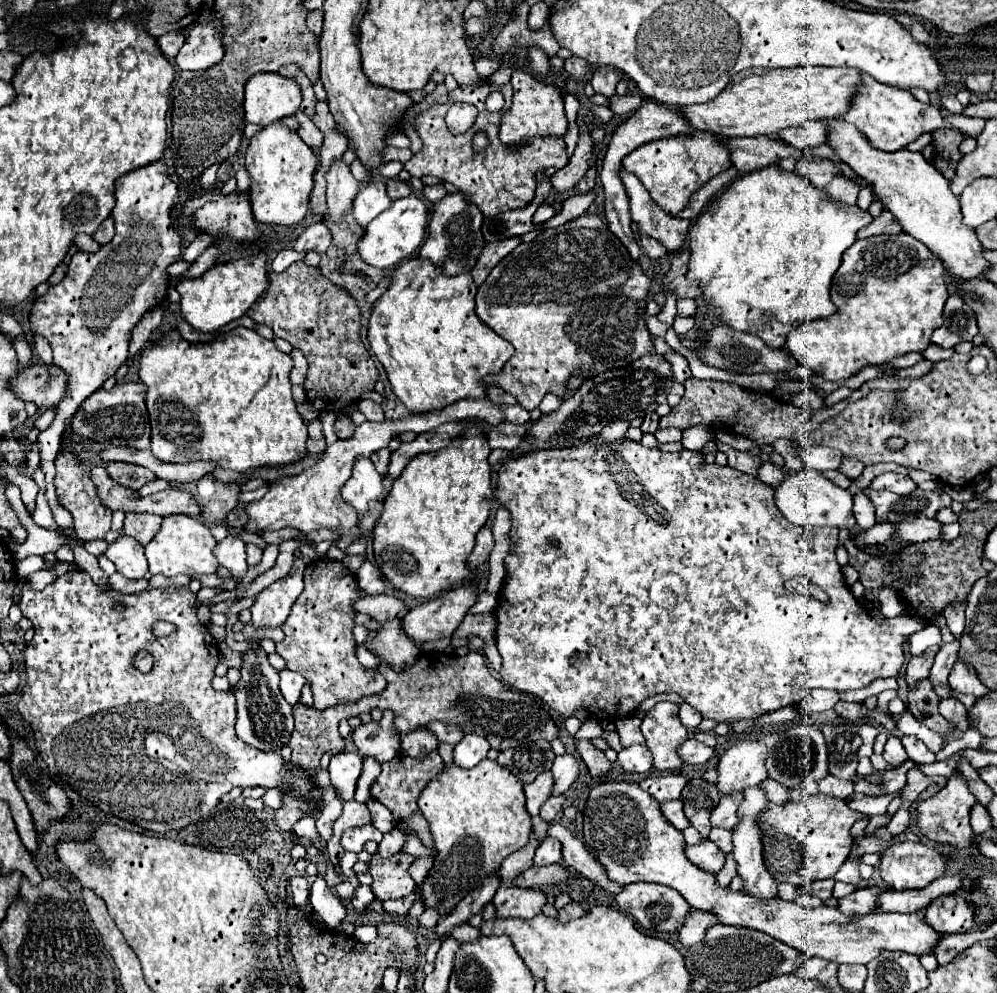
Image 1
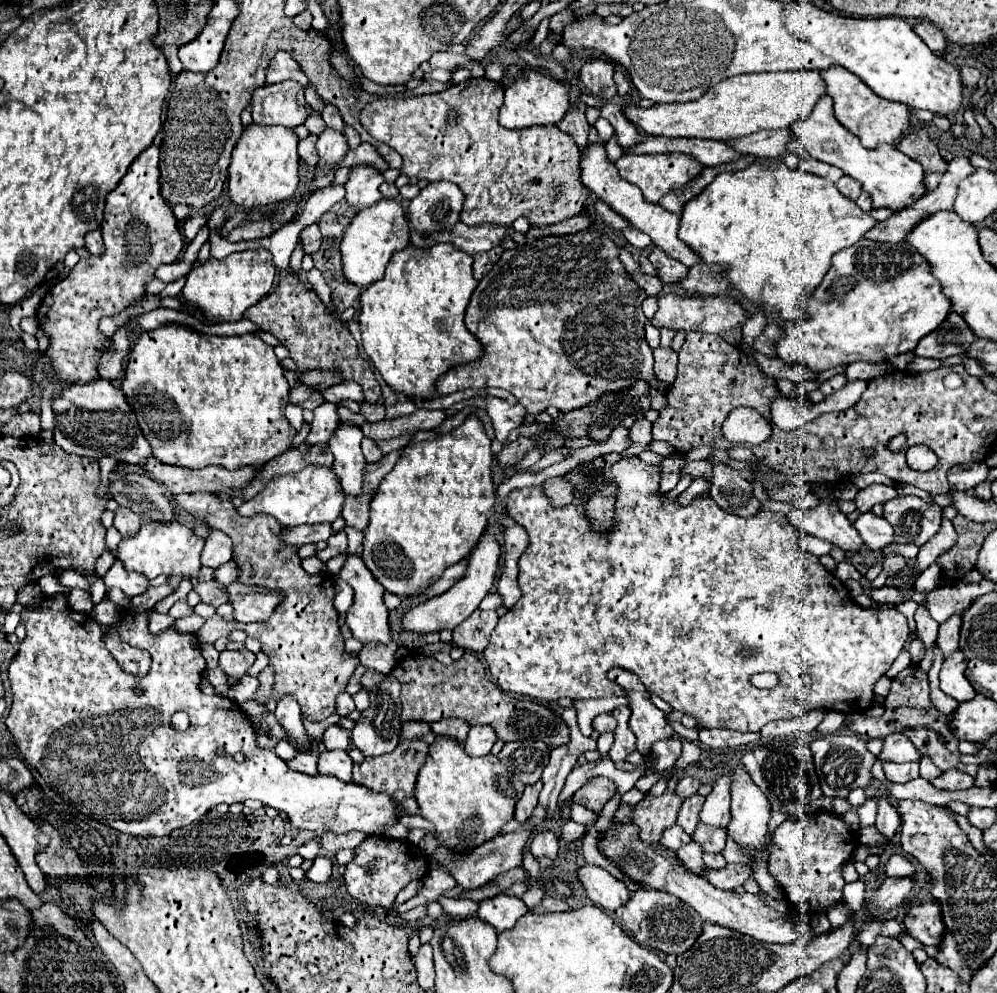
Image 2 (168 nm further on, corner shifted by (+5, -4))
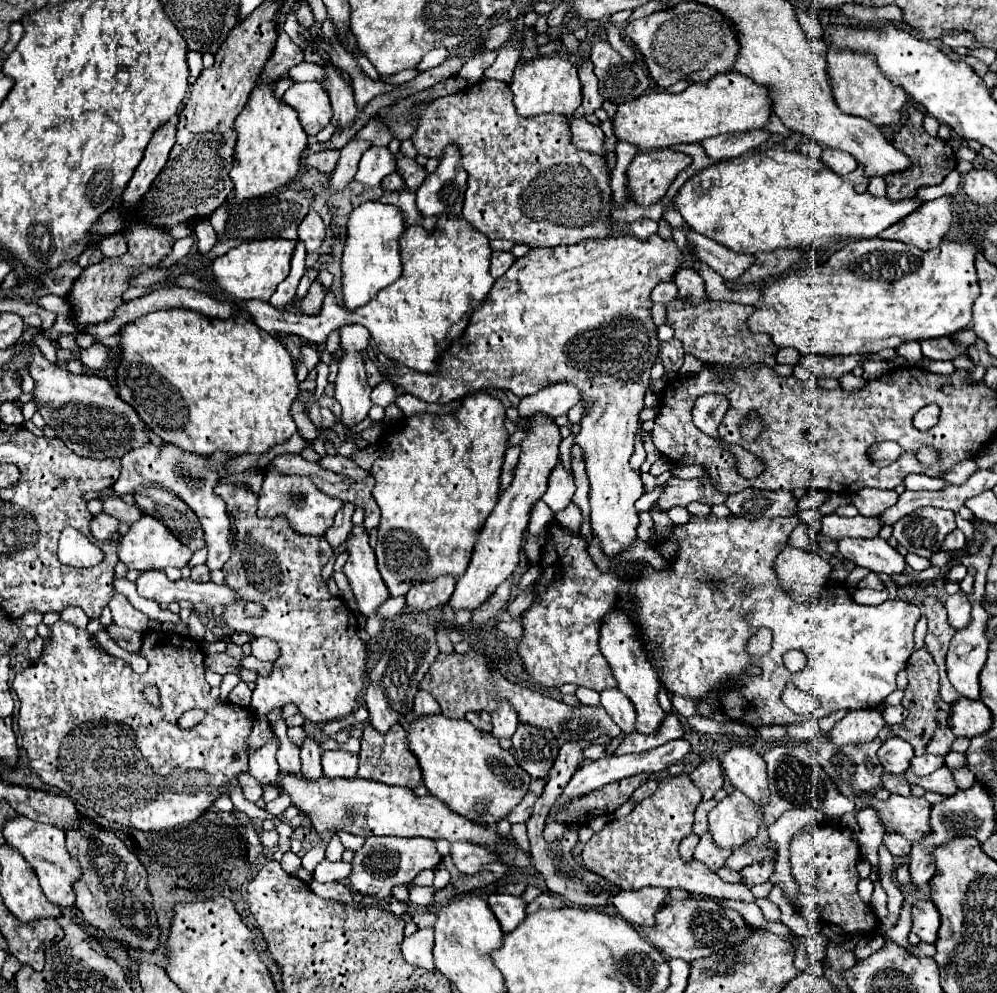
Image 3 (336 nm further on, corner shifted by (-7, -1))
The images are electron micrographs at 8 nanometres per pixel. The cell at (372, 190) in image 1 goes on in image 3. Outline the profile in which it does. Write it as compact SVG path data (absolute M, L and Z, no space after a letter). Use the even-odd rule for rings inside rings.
M372 146L360 160L356 180L366 186L380 186L380 180L390 172L396 172L394 154L386 146Z

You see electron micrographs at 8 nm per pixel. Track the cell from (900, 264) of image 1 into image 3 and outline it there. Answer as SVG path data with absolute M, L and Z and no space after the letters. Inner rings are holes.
M868 238L848 242L842 250L832 254L824 264L796 270L790 276L768 282L760 300L754 304L754 312L746 324L754 334L768 334L778 348L796 348L800 354L856 354L858 350L898 348L908 340L940 338L966 330L972 322L972 304L978 296L976 282L976 254L978 246L940 242L930 252L922 252L910 244Z

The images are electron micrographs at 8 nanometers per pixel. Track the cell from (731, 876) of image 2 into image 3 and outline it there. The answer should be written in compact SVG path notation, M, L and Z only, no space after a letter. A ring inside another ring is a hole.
M774 858L772 860L762 860L762 862L754 862L750 866L746 866L742 870L742 876L746 878L746 884L748 886L754 886L754 884L764 884L770 880L770 876L774 874Z

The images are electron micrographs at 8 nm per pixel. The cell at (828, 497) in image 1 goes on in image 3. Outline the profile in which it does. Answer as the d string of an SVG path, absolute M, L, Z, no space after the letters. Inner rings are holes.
M880 536L872 540L844 538L842 542L838 542L838 552L842 554L844 560L850 560L856 566L868 568L874 574L896 576L896 574L902 574L906 568L904 556Z

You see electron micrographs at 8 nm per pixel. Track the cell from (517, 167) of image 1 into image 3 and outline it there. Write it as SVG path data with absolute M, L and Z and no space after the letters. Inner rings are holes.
M482 80L464 92L422 104L418 110L420 124L412 134L416 150L426 158L440 158L448 144L458 144L458 150L462 152L462 164L468 170L468 190L462 216L490 240L502 238L516 244L526 244L530 248L548 248L612 236L610 168L600 154L574 148L564 116L520 116L512 104L510 86L498 80Z

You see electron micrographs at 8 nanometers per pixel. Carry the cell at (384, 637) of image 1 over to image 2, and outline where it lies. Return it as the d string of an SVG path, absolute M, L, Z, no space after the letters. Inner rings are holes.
M348 555L346 563L344 563L342 571L340 571L340 577L348 585L352 585L352 589L354 589L354 603L346 613L346 623L348 623L350 631L352 631L352 635L362 643L382 643L382 645L392 643L392 631L390 631L390 623L388 623L388 609L386 609L386 605L382 601L384 589L374 579L374 575L368 571L364 561L358 555Z

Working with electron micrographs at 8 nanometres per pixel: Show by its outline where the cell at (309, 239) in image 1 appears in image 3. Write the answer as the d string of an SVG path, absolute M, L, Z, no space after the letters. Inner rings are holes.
M310 210L298 226L298 240L304 242L306 252L314 252L324 240L324 222L322 218Z

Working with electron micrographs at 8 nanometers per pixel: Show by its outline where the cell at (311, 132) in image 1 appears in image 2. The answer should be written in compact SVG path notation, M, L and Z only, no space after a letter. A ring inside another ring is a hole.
M308 135L306 139L300 139L298 143L298 153L300 153L300 159L308 165L316 165L318 163L318 153L316 153L316 135Z

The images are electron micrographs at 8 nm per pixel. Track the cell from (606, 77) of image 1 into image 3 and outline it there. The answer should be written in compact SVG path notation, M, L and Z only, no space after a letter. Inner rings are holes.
M606 40L592 46L590 60L594 62L594 74L598 76L600 86L598 90L604 100L614 104L630 102L642 96L650 86L646 70L638 64L626 64Z

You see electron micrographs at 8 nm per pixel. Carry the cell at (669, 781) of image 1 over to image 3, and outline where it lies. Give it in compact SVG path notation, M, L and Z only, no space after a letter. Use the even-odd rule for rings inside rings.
M711 757L704 760L700 766L696 766L694 770L690 770L690 778L692 782L702 790L704 800L714 798L714 794L722 788L724 780L722 780L722 770L720 770L720 762L718 758Z

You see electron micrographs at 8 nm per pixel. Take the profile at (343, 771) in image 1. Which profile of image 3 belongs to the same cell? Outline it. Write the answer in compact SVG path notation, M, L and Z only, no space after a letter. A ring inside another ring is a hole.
M344 750L322 752L322 772L326 778L354 778L358 770L358 754Z

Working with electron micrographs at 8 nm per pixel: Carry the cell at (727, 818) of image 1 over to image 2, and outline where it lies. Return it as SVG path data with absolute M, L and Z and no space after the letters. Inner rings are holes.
M700 823L692 835L694 841L702 843L706 851L710 853L720 853L726 845L726 829L724 827L714 827L714 825L706 825Z

